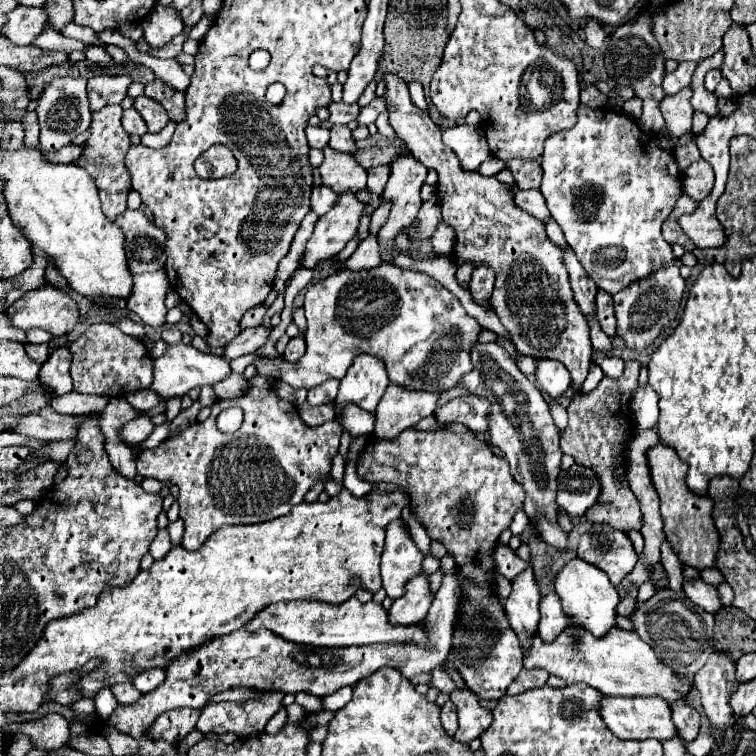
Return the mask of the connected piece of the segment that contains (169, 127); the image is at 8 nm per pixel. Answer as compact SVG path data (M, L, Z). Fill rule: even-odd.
M170 120L160 132L155 134L144 134L141 137L142 143L148 147L156 149L166 146L174 134L175 126L176 124Z

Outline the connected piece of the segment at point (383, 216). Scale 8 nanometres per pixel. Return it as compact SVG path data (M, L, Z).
M382 201L379 207L374 211L370 220L369 233L376 236L382 225L386 222L392 207L391 202Z

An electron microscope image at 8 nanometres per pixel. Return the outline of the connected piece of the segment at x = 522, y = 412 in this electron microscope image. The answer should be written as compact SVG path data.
M474 342L472 350L470 350L470 358L472 358L472 372L464 374L460 380L460 386L464 386L470 394L486 398L490 402L490 412L488 412L488 432L490 432L490 442L496 444L502 452L504 458L510 464L510 472L516 478L516 482L520 482L526 490L526 500L524 500L524 512L528 514L528 518L532 518L536 522L536 528L540 530L540 536L550 544L556 546L560 550L566 550L566 532L560 530L558 522L556 522L556 514L558 514L558 504L556 504L556 478L560 472L560 460L562 460L562 452L558 446L560 440L560 430L556 428L548 404L544 400L544 396L540 394L540 390L518 370L518 366L512 362L510 354L500 348L494 342Z

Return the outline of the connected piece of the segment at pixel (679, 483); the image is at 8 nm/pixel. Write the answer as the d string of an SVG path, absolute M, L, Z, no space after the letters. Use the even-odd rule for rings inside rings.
M656 444L648 452L648 464L654 488L660 496L660 514L664 520L664 534L670 542L672 550L676 550L678 558L686 566L694 566L696 570L716 568L716 554L720 548L720 534L714 528L712 520L712 498L710 496L696 496L688 490L684 478L688 472L688 464L682 462L676 452L668 446Z

